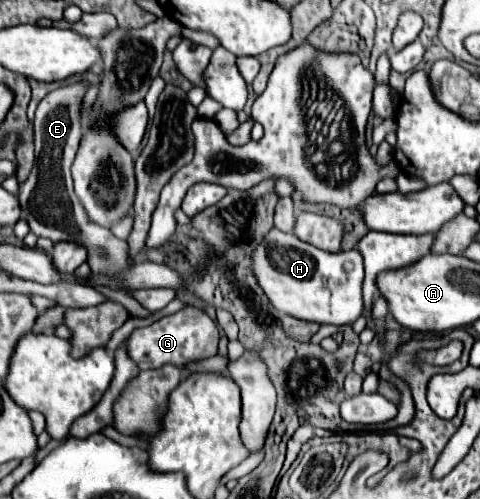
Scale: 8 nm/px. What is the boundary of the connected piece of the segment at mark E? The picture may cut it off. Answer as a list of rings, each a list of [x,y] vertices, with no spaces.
[[[85,80],[69,82],[69,84],[49,92],[39,102],[37,112],[35,112],[35,166],[33,166],[27,182],[19,186],[19,202],[21,202],[21,208],[23,208],[23,216],[27,218],[27,222],[31,226],[31,232],[35,232],[37,236],[49,238],[53,242],[81,244],[83,248],[87,248],[87,264],[89,264],[91,272],[121,272],[125,262],[133,262],[133,260],[129,260],[129,256],[125,256],[125,242],[115,238],[111,234],[111,230],[107,230],[99,224],[93,224],[87,218],[87,212],[81,208],[81,202],[77,200],[77,194],[73,190],[73,180],[71,180],[71,164],[73,164],[73,158],[77,154],[79,140],[83,136],[81,96],[85,96],[89,86],[91,84],[85,82]]]

